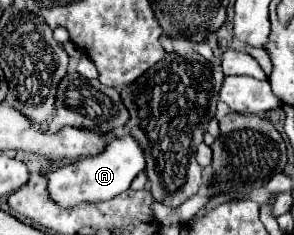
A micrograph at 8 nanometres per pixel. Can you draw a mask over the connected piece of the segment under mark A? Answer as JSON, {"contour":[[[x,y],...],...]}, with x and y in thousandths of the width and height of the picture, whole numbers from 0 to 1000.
{"contour":[[[415,574],[367,609],[367,626],[320,668],[272,677],[245,702],[197,711],[190,728],[163,736],[163,813],[184,855],[197,855],[211,881],[252,881],[279,855],[367,855],[422,813],[435,813],[442,770],[490,728],[497,685],[483,660],[483,634],[469,600],[449,574]]]}

